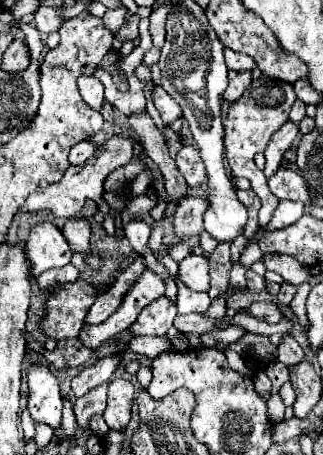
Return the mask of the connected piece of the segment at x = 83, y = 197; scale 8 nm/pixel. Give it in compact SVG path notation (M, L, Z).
M114 136L110 138L106 144L100 146L98 152L94 152L94 156L90 156L90 160L86 160L82 166L70 166L62 180L56 182L56 184L50 184L46 188L38 188L36 192L32 192L26 200L26 204L22 206L22 212L34 212L34 210L50 210L54 216L58 218L76 218L82 208L84 208L84 202L90 198L90 200L102 200L102 194L104 194L104 178L128 164L132 160L132 154L134 154L134 140L132 138L126 138L126 136Z

